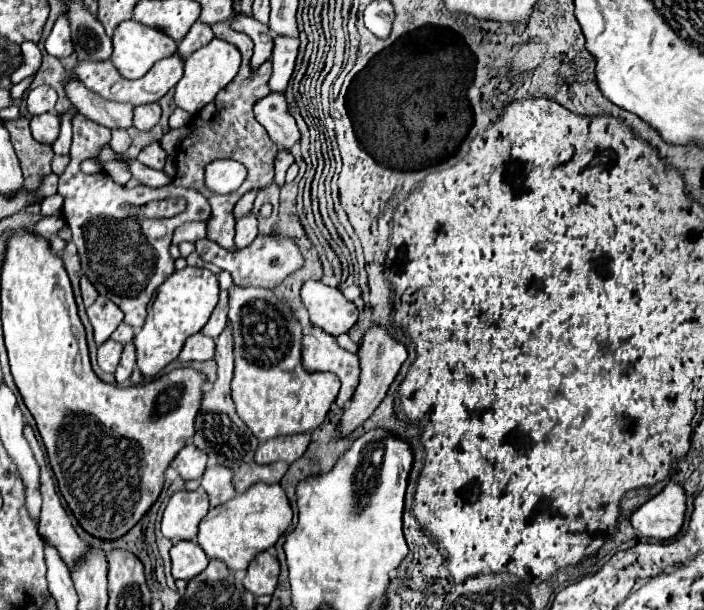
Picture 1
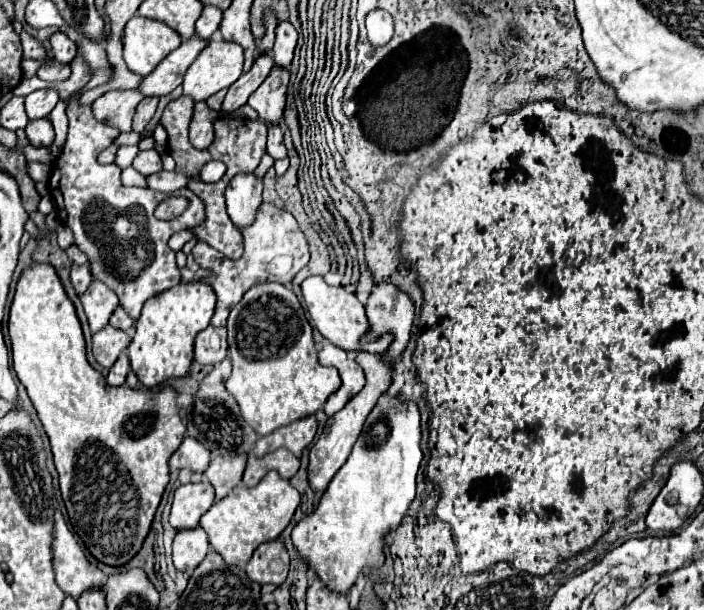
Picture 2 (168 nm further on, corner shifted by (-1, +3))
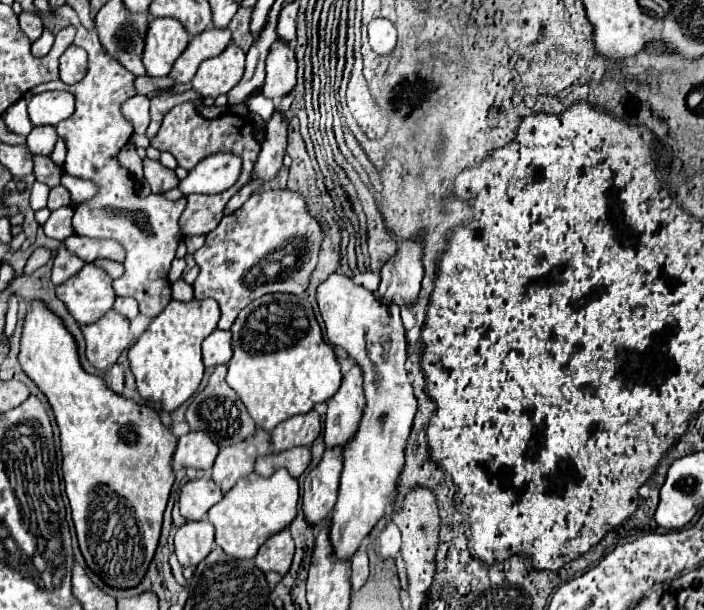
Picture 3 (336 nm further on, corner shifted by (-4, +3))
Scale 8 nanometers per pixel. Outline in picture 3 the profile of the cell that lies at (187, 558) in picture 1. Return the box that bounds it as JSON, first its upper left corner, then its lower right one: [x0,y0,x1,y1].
[175,521,215,567]

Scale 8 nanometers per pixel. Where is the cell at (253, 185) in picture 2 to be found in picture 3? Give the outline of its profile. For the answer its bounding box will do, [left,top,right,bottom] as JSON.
[225,113,287,213]

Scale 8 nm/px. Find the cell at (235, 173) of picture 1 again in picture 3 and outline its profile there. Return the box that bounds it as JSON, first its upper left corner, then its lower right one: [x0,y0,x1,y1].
[179,153,239,195]

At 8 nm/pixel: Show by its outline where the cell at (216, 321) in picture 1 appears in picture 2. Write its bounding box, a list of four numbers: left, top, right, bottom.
[192,203,310,327]

